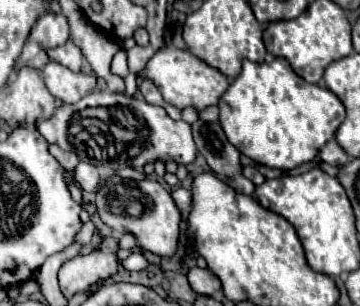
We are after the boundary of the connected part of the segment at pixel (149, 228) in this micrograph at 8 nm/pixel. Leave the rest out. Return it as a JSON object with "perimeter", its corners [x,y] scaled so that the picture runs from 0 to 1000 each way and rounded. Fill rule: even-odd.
{"perimeter":[[[300,575],[294,595],[267,621],[267,680],[289,732],[300,732],[328,765],[367,765],[400,817],[433,837],[478,837],[489,824],[506,706],[472,627],[444,595],[378,595],[333,575]]]}

